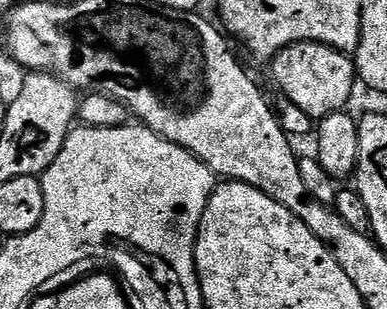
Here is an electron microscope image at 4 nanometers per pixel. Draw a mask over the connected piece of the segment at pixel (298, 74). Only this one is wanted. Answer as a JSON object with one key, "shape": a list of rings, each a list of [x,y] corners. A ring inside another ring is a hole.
{"shape":[[[293,42],[275,55],[270,66],[271,74],[284,94],[282,97],[307,113],[312,120],[340,113],[357,87],[354,61],[344,51],[334,50],[321,42]]]}

